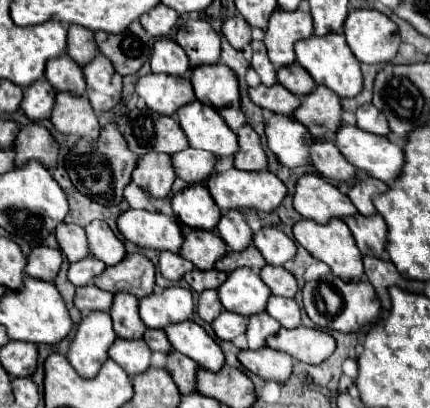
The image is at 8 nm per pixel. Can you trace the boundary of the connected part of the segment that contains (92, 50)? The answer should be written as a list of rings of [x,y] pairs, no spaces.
[[[70,25],[68,27],[68,47],[66,53],[80,65],[88,65],[96,53],[98,47],[94,45],[94,33],[90,29],[82,29],[80,25]]]

